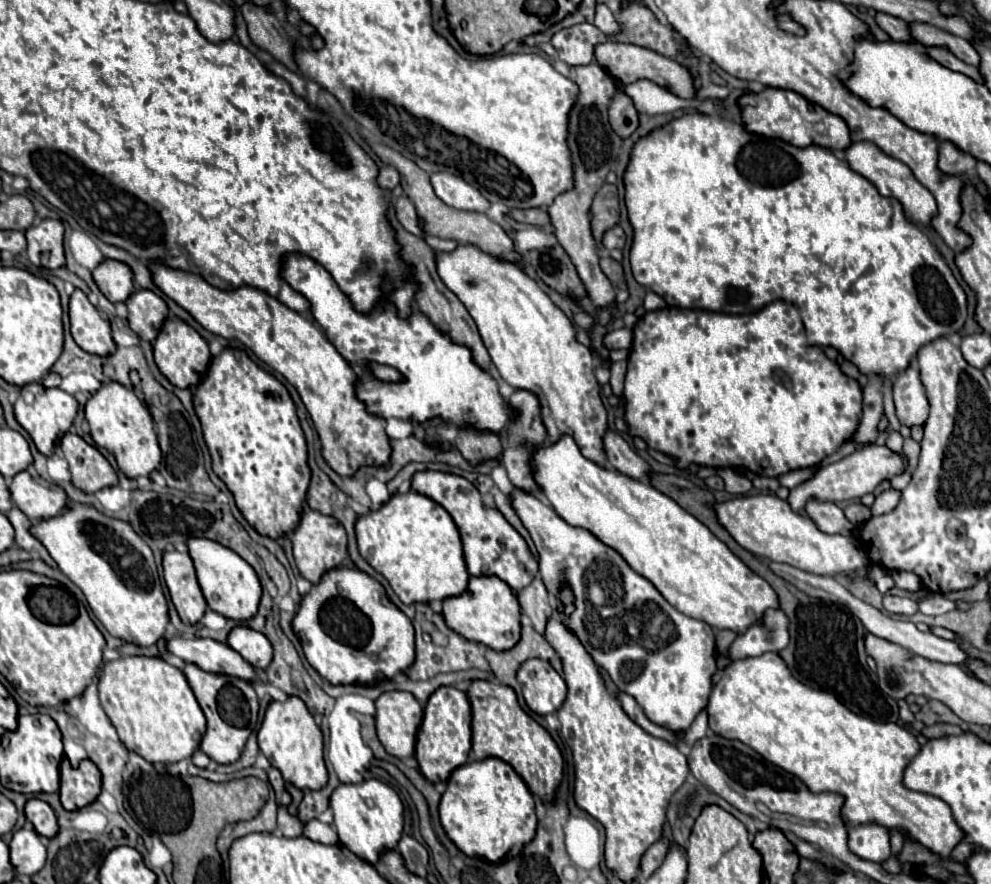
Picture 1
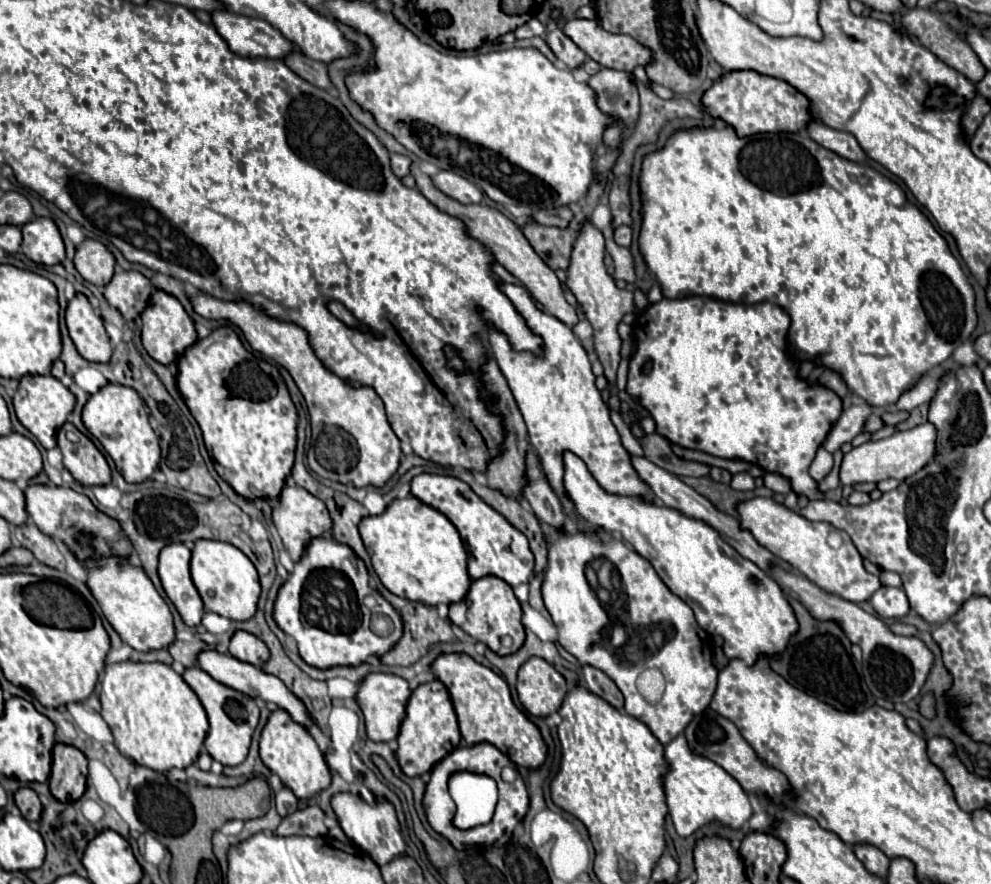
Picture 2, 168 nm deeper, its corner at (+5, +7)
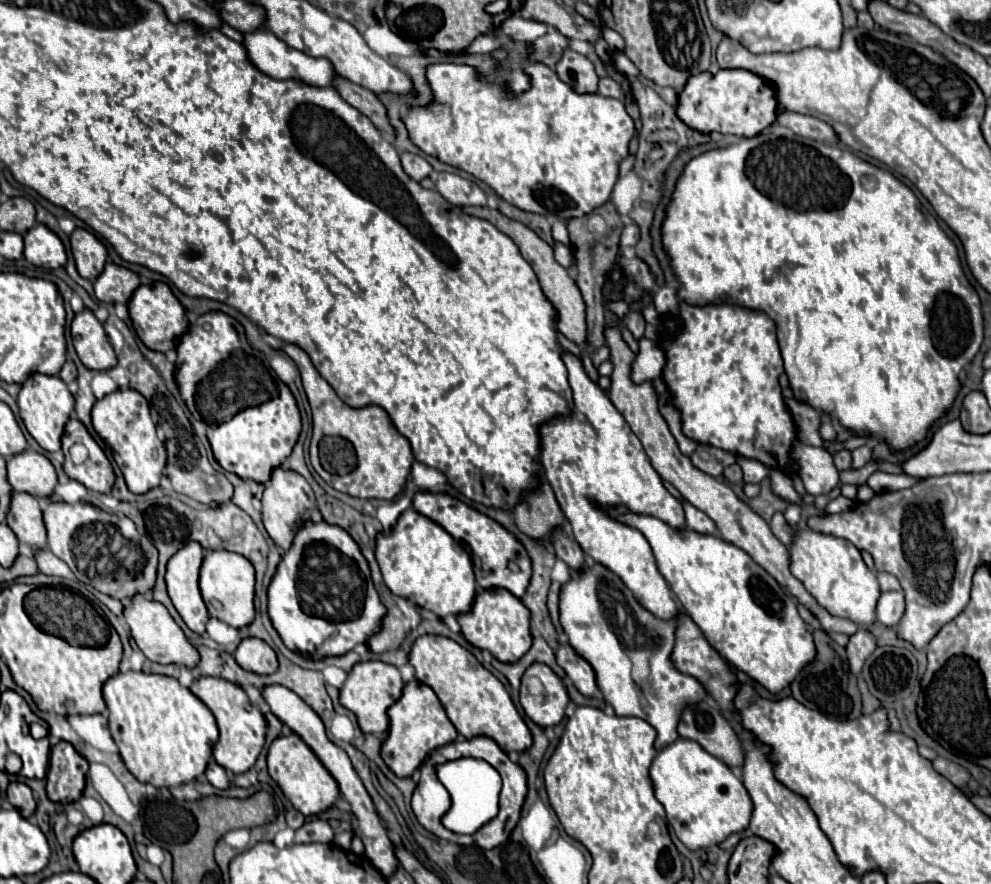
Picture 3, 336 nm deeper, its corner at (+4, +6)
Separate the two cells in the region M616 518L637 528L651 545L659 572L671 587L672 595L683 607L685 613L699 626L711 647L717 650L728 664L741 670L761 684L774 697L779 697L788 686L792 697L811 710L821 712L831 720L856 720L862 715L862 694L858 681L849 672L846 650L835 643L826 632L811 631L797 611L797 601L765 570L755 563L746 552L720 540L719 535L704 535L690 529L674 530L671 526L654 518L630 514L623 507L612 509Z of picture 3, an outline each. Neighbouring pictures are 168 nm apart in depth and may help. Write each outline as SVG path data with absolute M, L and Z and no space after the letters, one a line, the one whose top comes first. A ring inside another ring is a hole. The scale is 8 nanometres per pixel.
M623 507L612 509L610 513L616 520L640 530L647 538L655 555L657 568L671 587L672 595L691 620L699 626L711 647L717 650L728 664L761 684L774 697L779 697L784 689L795 681L801 670L813 661L816 655L815 641L812 631L799 616L796 608L798 602L746 552L720 540L718 534L704 535L690 529L674 530L659 518L630 514Z
M813 630L812 635L816 655L790 684L792 697L806 708L817 710L831 720L847 721L860 718L862 694L858 688L857 678L849 672L845 648L835 643L826 632L821 630Z

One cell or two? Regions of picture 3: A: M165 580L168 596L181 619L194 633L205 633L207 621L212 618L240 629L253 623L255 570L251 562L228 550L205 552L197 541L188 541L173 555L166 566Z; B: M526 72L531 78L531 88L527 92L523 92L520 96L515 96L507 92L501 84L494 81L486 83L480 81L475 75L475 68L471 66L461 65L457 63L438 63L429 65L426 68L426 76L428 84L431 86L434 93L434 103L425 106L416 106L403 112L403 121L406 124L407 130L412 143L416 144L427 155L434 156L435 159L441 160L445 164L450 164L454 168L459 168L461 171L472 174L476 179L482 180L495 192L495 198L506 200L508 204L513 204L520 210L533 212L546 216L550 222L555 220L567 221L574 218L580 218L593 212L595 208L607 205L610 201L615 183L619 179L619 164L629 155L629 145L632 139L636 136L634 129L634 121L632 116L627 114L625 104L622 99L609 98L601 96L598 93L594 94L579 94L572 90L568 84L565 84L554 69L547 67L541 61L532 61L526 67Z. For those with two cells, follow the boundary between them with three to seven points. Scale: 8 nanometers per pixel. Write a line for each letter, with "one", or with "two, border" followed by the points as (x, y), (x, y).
A: two, border (205, 552), (199, 568), (198, 586), (210, 616)
B: one

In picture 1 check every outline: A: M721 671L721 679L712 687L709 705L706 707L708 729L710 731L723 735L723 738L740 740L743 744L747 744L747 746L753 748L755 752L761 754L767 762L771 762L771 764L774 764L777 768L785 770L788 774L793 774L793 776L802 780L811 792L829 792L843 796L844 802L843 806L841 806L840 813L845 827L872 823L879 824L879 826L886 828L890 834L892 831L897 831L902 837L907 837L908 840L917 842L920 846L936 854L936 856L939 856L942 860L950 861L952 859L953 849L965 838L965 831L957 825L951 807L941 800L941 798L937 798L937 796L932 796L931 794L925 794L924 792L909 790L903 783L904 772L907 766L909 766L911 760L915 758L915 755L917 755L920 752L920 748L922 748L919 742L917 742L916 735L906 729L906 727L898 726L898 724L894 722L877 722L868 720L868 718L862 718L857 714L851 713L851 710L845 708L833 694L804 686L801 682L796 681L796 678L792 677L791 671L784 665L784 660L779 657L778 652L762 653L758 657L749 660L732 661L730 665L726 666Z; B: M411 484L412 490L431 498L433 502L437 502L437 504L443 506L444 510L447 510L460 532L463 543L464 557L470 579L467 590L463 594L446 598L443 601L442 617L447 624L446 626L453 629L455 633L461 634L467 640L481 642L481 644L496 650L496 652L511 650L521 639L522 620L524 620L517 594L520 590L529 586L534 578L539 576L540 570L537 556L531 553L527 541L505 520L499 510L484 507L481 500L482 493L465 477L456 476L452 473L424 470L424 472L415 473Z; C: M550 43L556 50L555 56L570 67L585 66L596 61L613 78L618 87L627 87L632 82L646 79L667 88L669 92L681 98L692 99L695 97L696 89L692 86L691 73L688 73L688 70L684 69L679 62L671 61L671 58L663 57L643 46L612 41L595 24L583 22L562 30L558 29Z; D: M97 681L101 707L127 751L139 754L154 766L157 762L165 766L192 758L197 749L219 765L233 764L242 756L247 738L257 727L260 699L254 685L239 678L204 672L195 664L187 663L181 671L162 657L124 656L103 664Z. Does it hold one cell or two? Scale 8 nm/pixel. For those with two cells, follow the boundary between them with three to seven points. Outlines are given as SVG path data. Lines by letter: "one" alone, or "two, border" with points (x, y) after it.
A: one
B: two, border (470, 577), (494, 575), (499, 577), (516, 594)
C: two, border (609, 40), (597, 43), (593, 47), (594, 60)
D: two, border (182, 671), (204, 714), (206, 722), (205, 731), (200, 739), (200, 748)

